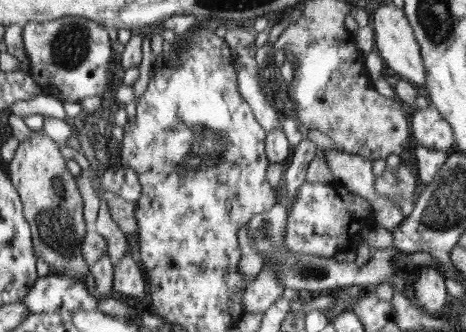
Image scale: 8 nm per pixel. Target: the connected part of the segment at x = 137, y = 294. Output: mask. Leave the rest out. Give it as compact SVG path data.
M128 250L126 257L113 268L113 290L140 302L145 298L146 285L142 269L134 262Z

